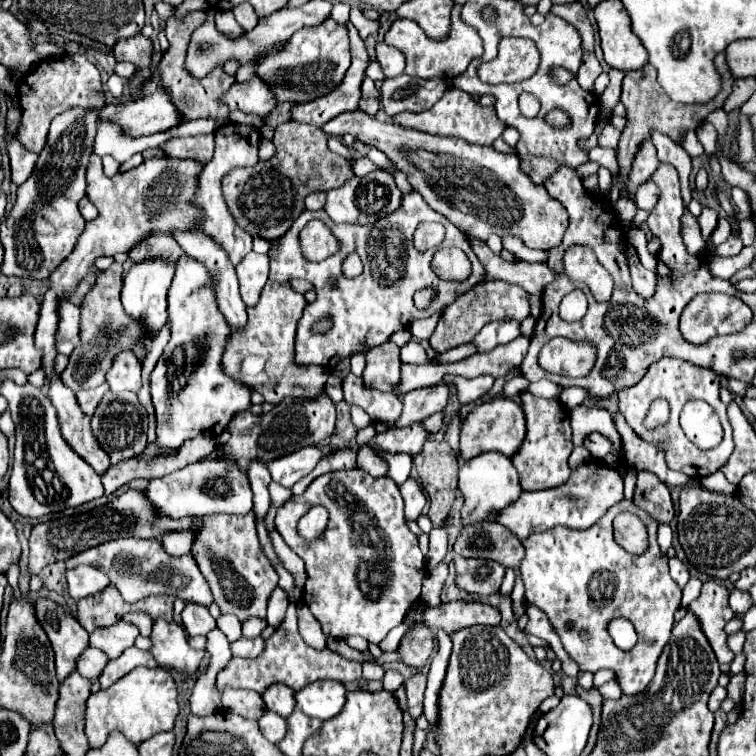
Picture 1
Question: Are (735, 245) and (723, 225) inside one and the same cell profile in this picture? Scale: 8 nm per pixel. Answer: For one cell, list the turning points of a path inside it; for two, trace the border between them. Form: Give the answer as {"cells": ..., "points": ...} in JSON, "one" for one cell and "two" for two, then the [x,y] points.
{"cells":"two","points":[[714,247],[716,245],[721,245],[722,243],[724,243],[724,241],[727,241],[730,238],[731,234],[735,232]]}

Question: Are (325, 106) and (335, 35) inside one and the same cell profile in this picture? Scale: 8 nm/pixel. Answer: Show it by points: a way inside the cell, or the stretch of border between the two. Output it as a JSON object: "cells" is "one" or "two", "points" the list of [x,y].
{"cells":"two","points":[[292,104],[304,104],[315,101],[331,93],[342,83],[351,65],[349,33],[345,25]]}

